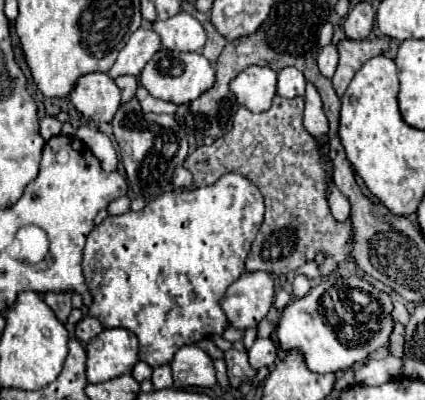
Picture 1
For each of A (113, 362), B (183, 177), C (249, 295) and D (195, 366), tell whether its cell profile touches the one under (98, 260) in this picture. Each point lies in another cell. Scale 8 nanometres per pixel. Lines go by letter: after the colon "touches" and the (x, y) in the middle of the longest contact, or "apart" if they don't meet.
A: touches (132, 332)
B: touches (181, 189)
C: touches (222, 297)
D: touches (179, 348)

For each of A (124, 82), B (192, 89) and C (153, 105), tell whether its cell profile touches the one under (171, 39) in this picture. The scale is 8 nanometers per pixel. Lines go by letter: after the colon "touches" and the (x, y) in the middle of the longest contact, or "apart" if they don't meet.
A: apart
B: touches (179, 50)
C: apart

